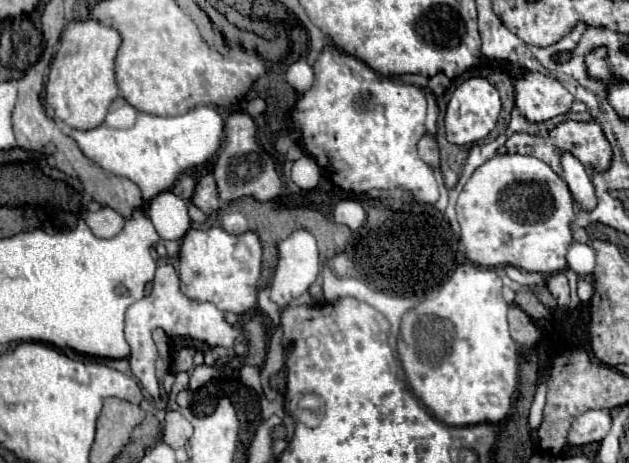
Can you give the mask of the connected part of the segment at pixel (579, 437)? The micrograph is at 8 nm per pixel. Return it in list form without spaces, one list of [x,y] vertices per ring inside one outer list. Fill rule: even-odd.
[[[608,409],[586,411],[574,419],[568,433],[568,443],[570,445],[600,443],[610,431],[610,423],[612,423],[612,415]]]

